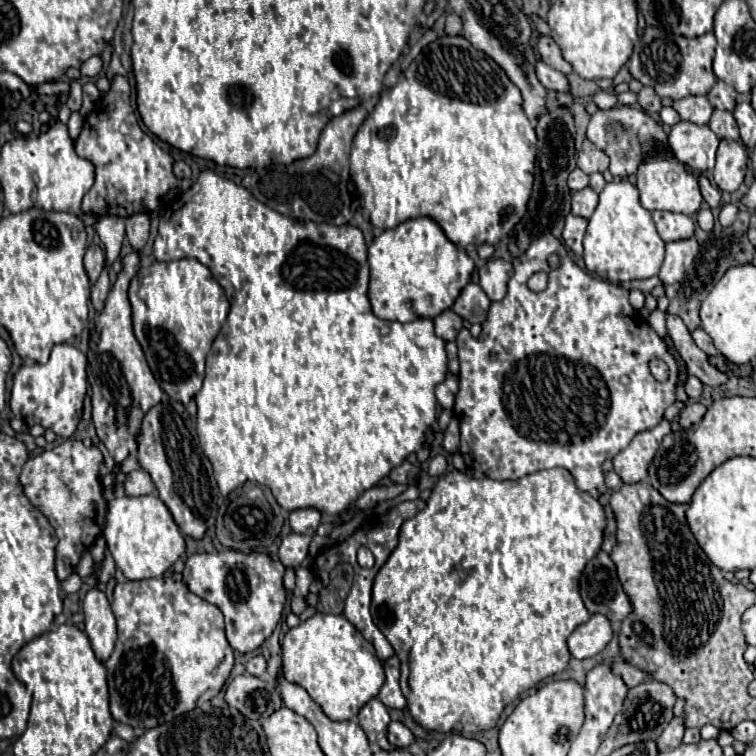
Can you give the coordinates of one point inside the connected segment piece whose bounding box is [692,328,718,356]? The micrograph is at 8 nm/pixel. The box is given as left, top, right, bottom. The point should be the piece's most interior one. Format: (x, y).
(700, 337)

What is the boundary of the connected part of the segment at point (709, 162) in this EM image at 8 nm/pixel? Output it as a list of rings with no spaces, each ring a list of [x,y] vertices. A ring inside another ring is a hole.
[[[678,122],[670,130],[668,144],[674,156],[682,164],[688,164],[690,168],[694,168],[696,172],[706,172],[714,168],[718,138],[708,126]]]

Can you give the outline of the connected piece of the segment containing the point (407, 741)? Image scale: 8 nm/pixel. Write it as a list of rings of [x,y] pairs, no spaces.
[[[390,722],[388,724],[388,742],[394,748],[406,748],[414,742],[414,734],[402,722]]]

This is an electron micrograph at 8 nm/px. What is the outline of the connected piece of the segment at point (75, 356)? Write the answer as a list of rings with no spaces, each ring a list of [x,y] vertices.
[[[56,344],[46,364],[24,364],[16,372],[10,394],[10,408],[12,414],[24,420],[28,426],[40,424],[44,428],[52,428],[60,438],[70,438],[80,422],[84,394],[86,394],[86,356],[70,344]]]

